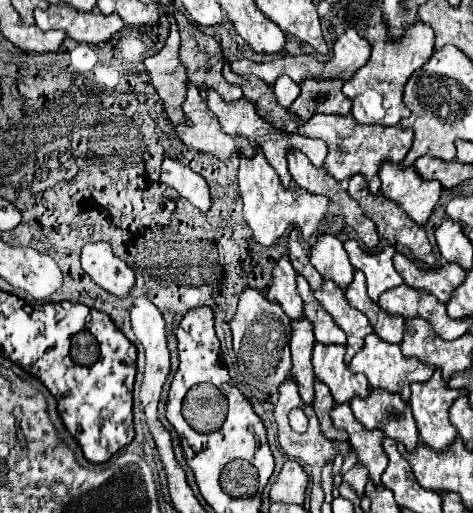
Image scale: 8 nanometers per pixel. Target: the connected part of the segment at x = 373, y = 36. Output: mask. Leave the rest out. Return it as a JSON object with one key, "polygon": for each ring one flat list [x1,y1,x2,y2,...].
{"polygon":[[416,21,410,25,400,39,392,39,388,35,386,23,368,25,360,29,362,37,370,41,372,55,362,65,352,79,348,79,342,87,342,93,352,99,352,115,362,125,398,125,400,119,410,117,410,111,402,103,402,89,416,69,420,69,434,51,434,31,430,25,422,25,422,21]]}

